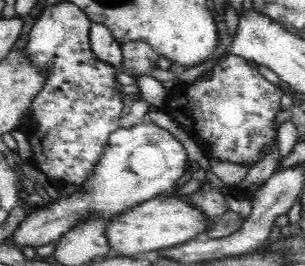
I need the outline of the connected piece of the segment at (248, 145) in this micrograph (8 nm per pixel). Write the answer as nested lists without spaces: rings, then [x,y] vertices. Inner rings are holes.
[[[227,53],[211,69],[211,76],[206,79],[198,77],[192,83],[181,83],[168,90],[162,109],[167,116],[177,122],[177,126],[187,133],[202,149],[209,161],[228,160],[235,164],[255,165],[261,158],[261,150],[273,146],[278,140],[278,130],[275,130],[275,116],[281,110],[281,98],[285,87],[279,87],[269,82],[255,65],[245,58]]]

